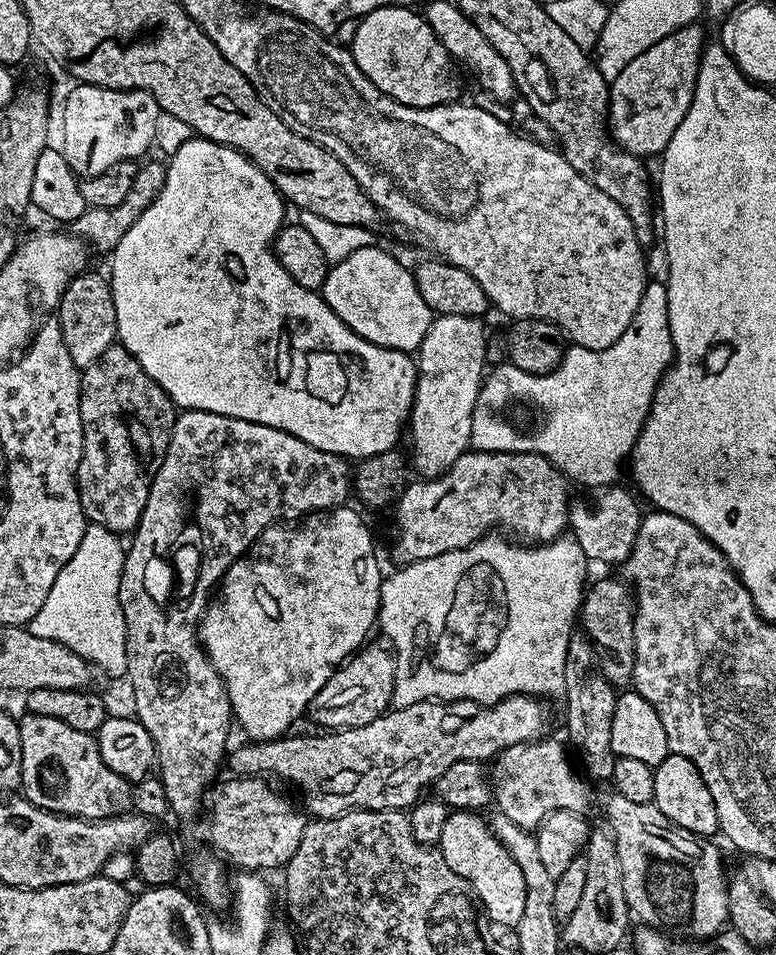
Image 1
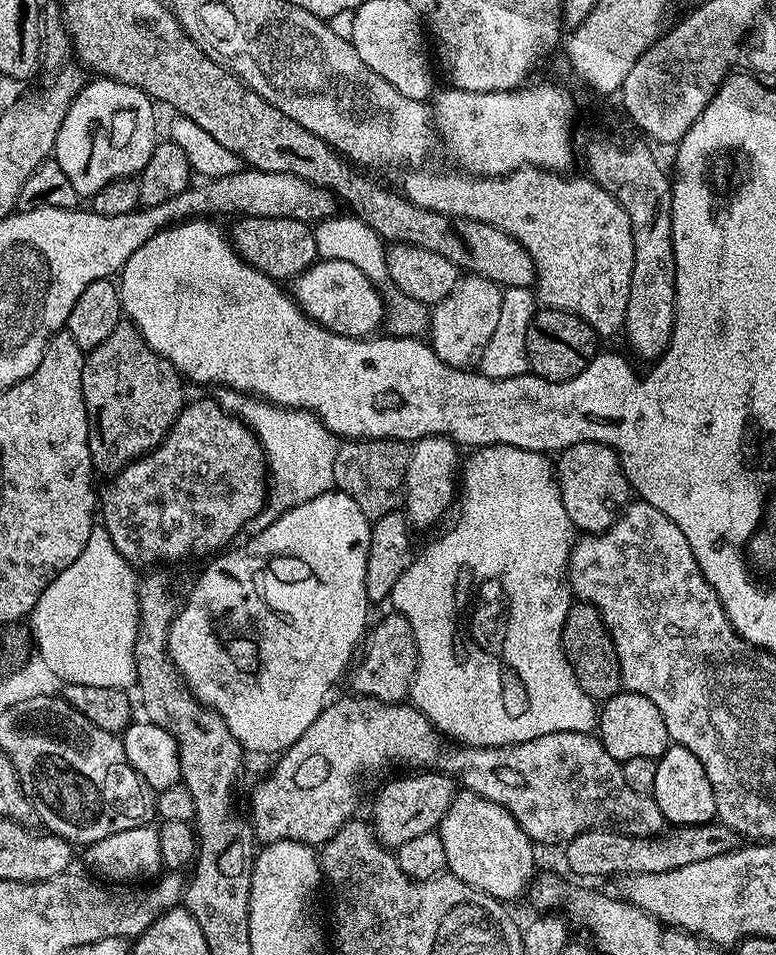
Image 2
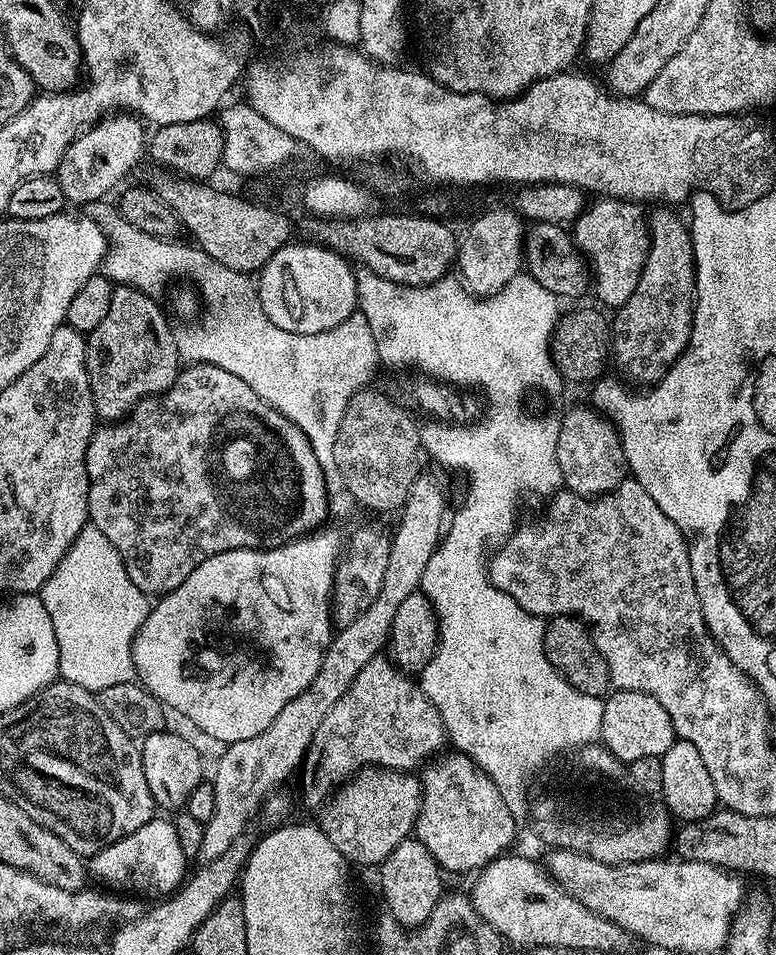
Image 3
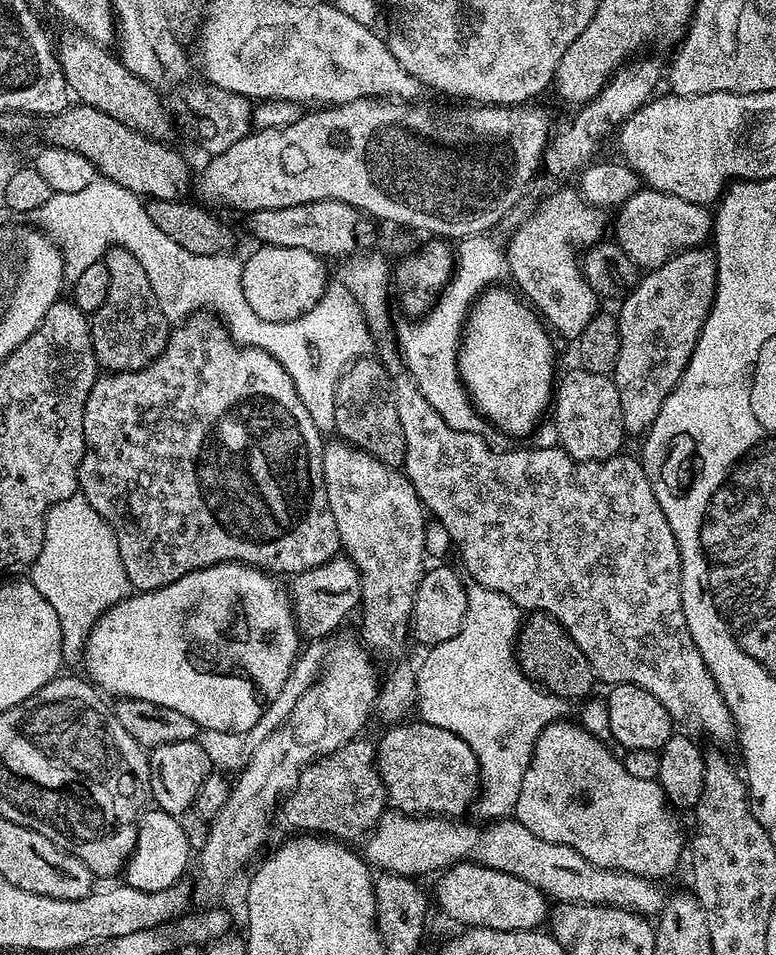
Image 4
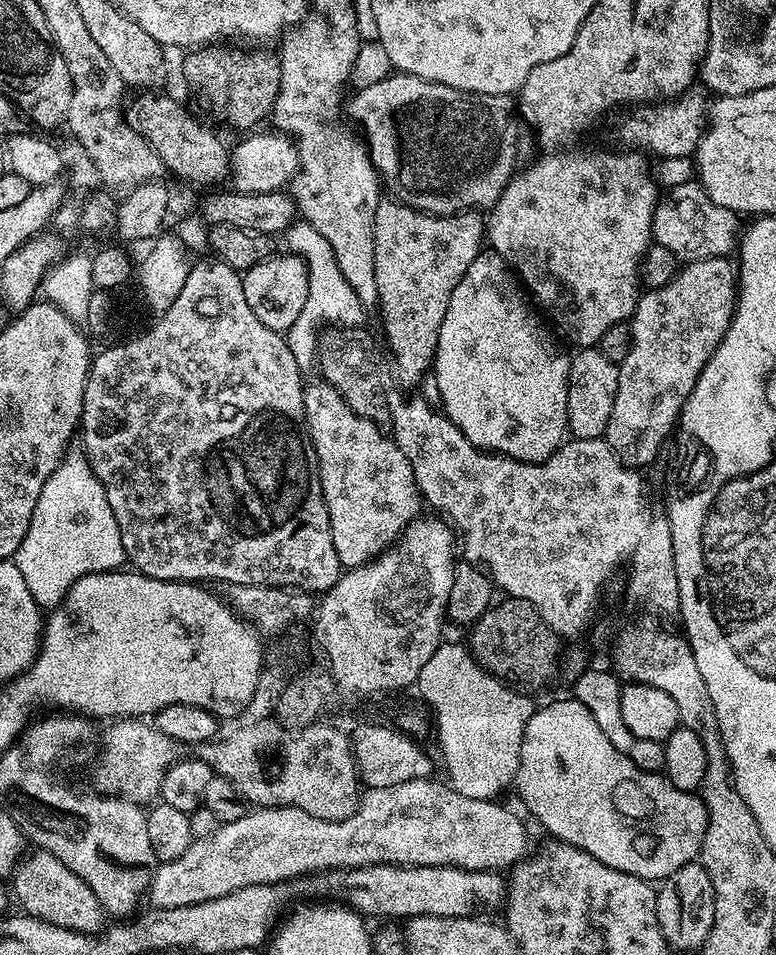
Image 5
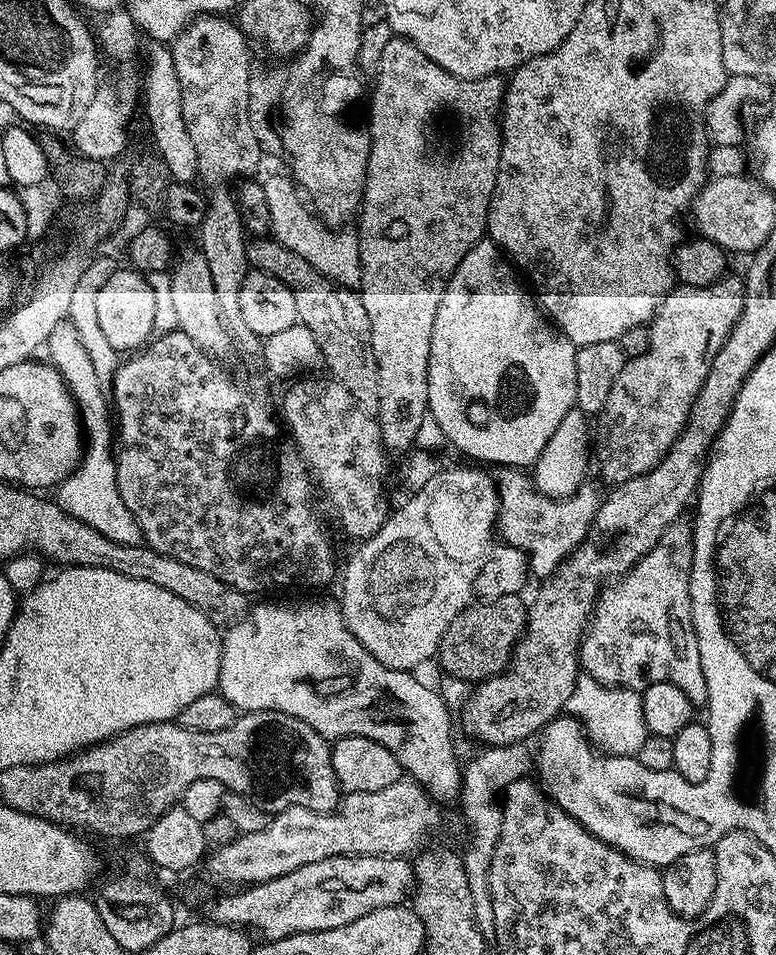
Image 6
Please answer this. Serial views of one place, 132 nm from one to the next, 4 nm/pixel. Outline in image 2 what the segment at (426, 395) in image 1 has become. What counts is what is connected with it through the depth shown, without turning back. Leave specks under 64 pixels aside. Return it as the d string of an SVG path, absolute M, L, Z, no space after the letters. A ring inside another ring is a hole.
M461 275L460 281L431 309L430 343L442 362L468 368L480 356L497 329L505 293L499 284L484 276ZM423 436L411 445L411 449L410 466L406 466L402 508L413 529L428 528L443 518L444 511L451 504L453 507L454 497L458 492L458 460L456 464L458 448L447 436Z

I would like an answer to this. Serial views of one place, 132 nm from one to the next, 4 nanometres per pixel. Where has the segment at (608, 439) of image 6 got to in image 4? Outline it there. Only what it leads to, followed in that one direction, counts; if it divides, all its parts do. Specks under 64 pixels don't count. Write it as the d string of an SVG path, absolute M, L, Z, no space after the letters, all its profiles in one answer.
M701 246L698 248L691 248L685 252L677 251L676 255L672 256L662 266L651 269L647 274L641 275L639 284L623 297L624 304L618 311L618 319L620 322L620 349L618 350L618 362L616 363L616 370L614 379L616 382L616 389L620 391L620 401L622 402L622 422L624 423L624 431L629 437L637 436L643 437L648 429L652 427L654 418L658 418L658 410L662 410L662 402L666 402L666 398L676 388L676 383L682 378L682 374L686 370L686 366L690 362L690 358L694 354L694 346L700 337L702 326L706 322L706 318L712 309L712 303L716 297L716 253L709 250L707 247Z

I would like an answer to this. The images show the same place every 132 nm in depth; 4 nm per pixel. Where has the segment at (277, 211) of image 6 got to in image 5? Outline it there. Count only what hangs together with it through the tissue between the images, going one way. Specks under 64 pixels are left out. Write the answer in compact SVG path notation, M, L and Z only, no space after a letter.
M303 220L295 221L285 233L287 248L293 255L300 257L307 266L307 298L306 306L302 306L302 314L294 322L294 326L287 333L286 339L298 366L302 370L315 365L318 360L318 337L325 326L343 326L355 328L363 325L366 309L360 303L358 294L350 290L350 282L342 278L342 270L338 270L338 260L334 258L334 250L322 234L318 234Z

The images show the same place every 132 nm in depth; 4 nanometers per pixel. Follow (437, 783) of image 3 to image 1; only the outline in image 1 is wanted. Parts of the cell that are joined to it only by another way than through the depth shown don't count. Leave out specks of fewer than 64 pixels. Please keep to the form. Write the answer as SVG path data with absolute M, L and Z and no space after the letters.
M459 810L449 811L446 818L446 826L442 826L442 838L438 845L438 851L442 858L446 858L446 866L454 870L472 888L475 899L482 909L483 915L488 916L496 924L508 930L515 929L516 924L522 917L522 910L525 909L526 903L526 879L523 878L522 870L519 869L518 862L508 852L506 846L493 835L487 819L483 820L483 815L476 812L461 812Z

